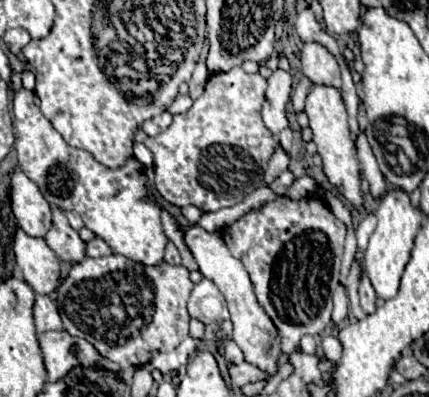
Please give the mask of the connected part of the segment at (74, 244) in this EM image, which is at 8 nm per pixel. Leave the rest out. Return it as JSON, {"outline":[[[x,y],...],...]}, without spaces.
{"outline":[[[52,206],[54,224],[50,232],[46,234],[46,244],[54,250],[54,254],[68,264],[78,264],[86,258],[86,242],[78,236],[78,232],[68,224],[64,212],[56,206]]]}

